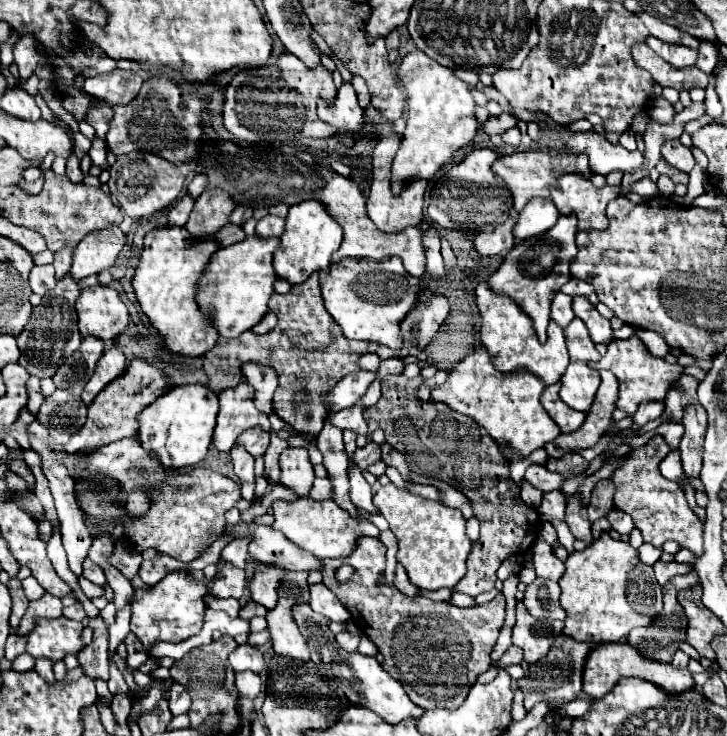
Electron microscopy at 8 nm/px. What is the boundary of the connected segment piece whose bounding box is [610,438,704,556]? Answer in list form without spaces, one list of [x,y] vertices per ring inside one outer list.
[[[652,438],[644,448],[630,450],[626,454],[626,462],[610,476],[616,488],[614,508],[632,516],[634,528],[642,532],[644,542],[660,548],[666,540],[676,540],[682,548],[700,556],[704,553],[704,523],[691,510],[678,484],[666,480],[658,468],[668,452],[669,447],[662,438]]]

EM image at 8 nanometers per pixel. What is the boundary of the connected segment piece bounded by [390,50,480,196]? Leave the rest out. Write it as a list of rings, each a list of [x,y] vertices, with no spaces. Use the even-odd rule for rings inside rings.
[[[414,50],[404,56],[398,68],[398,80],[406,90],[408,104],[408,122],[404,130],[404,138],[400,150],[392,164],[392,192],[398,196],[408,182],[414,180],[430,180],[448,160],[450,156],[468,146],[474,134],[480,128],[480,122],[474,122],[474,98],[466,82],[454,76],[454,72],[446,66],[440,66],[436,60],[428,58],[424,52]]]

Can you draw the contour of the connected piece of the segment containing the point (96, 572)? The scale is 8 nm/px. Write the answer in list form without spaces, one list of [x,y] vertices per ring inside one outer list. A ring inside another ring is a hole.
[[[86,558],[86,562],[84,562],[84,578],[86,578],[86,580],[90,580],[90,582],[94,582],[94,584],[106,586],[104,570],[102,570],[98,564],[94,564],[92,560],[88,560],[88,558]]]

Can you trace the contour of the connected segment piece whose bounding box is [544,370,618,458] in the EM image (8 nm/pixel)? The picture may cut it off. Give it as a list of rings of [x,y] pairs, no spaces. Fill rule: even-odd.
[[[606,370],[600,372],[600,380],[602,384],[592,402],[592,408],[586,412],[586,422],[578,430],[574,430],[574,434],[560,434],[554,442],[548,442],[544,446],[550,458],[562,458],[570,448],[594,446],[612,422],[612,410],[618,398],[618,380]]]

